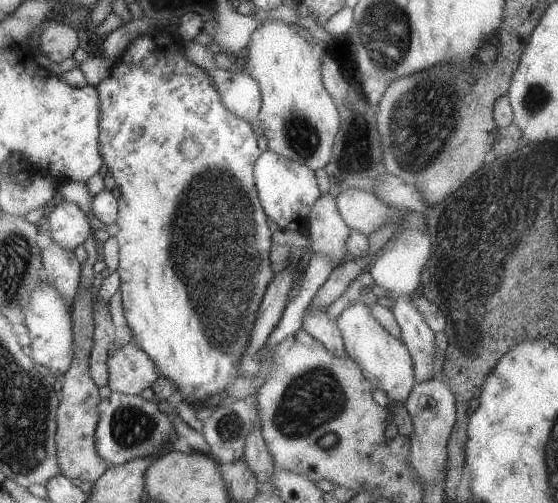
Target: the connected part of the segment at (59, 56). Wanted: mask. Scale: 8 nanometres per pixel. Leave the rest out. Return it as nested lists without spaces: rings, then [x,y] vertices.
[[[60,21],[47,22],[40,31],[40,51],[55,63],[73,58],[79,48],[77,31]]]

